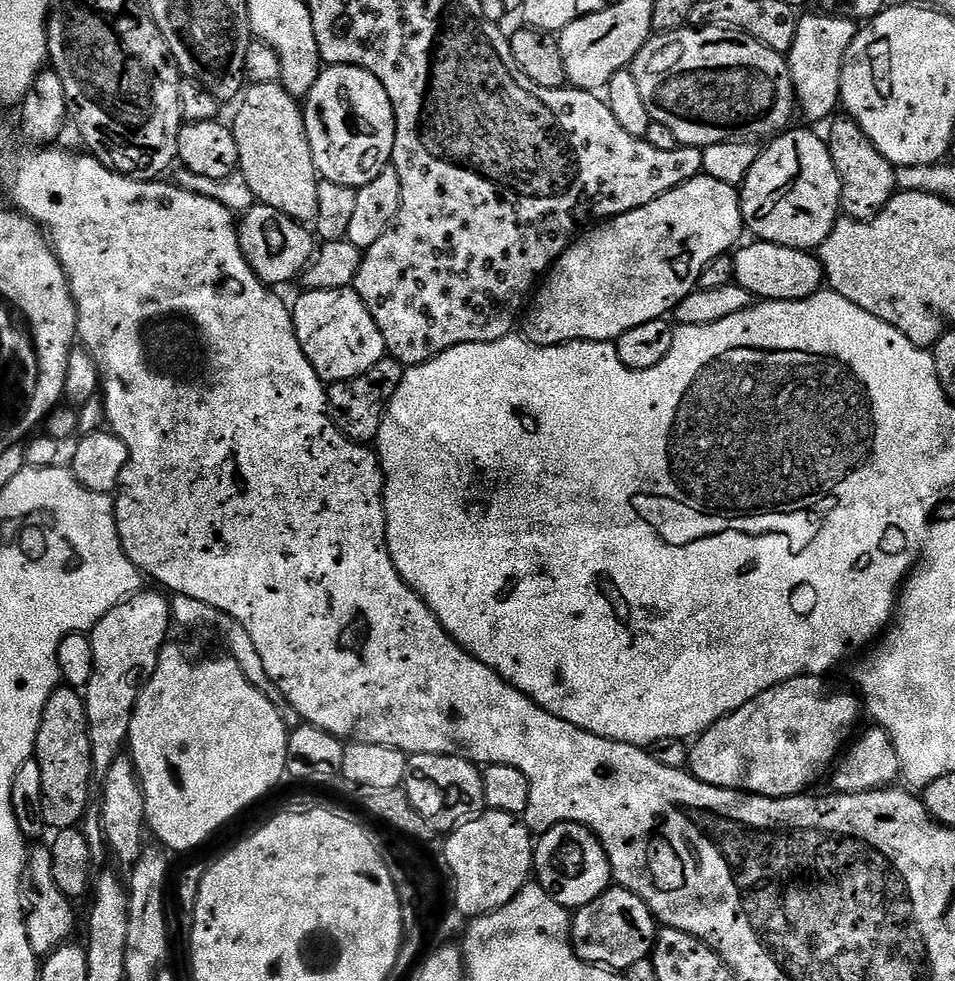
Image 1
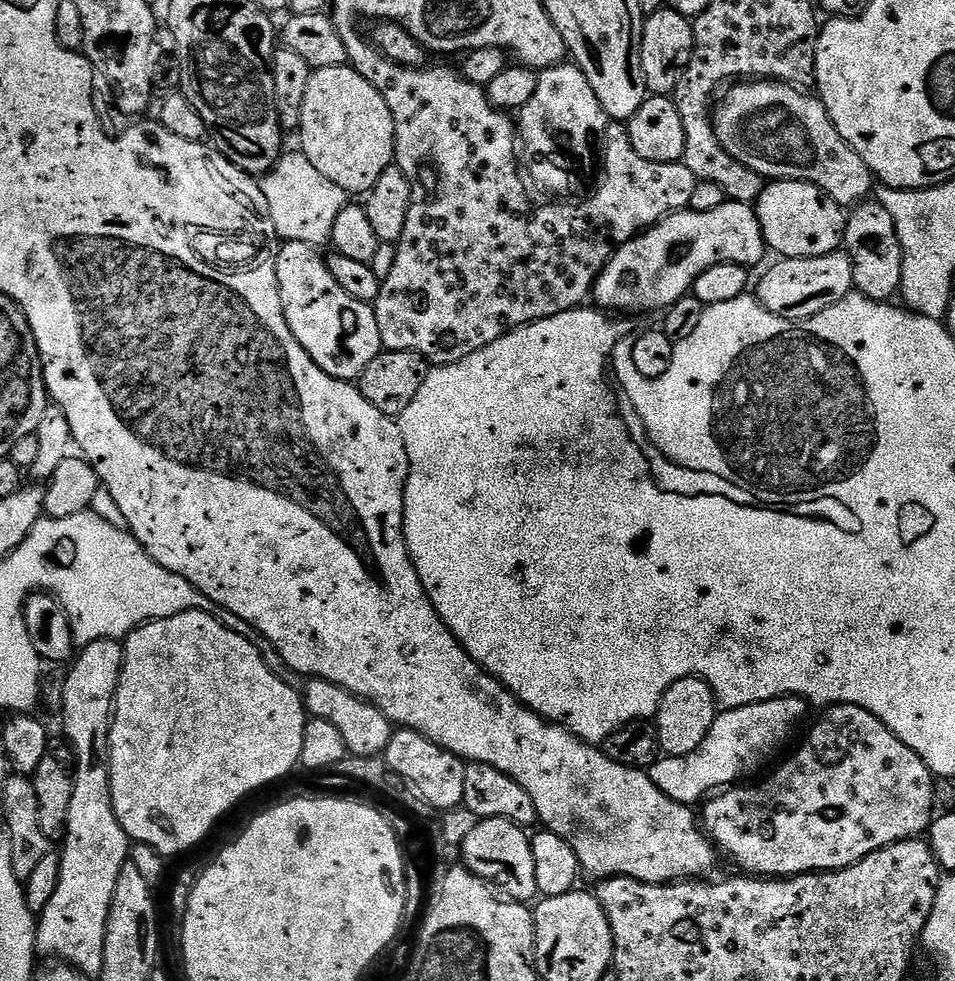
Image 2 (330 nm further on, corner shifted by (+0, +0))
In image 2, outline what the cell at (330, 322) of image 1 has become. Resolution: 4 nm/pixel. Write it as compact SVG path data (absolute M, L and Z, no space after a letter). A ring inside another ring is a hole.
M284 242L279 245L276 254L276 290L282 298L284 317L294 338L298 338L315 364L339 380L359 381L366 366L370 366L370 362L374 362L374 358L382 351L375 307L358 302L358 298L350 298L350 294L338 286L334 274L330 274L325 253L306 242Z

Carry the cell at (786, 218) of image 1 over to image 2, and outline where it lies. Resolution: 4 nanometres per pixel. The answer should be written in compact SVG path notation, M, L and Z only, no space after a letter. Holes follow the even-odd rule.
M774 180L765 183L762 194L755 202L756 217L762 226L765 245L772 248L780 258L810 258L811 256L825 256L837 251L844 239L845 209L834 202L834 198L827 196L818 186L801 180Z

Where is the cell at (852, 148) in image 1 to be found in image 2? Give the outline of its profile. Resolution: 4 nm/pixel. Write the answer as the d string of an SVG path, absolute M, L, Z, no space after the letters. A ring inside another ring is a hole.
M861 202L847 213L844 221L843 251L852 259L855 291L877 302L888 302L901 291L903 250L894 218L879 202Z

